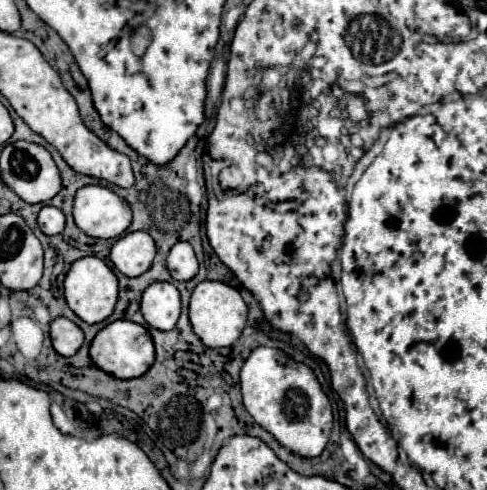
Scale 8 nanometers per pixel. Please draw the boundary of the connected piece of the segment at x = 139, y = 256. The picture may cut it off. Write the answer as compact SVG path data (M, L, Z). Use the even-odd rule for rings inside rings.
M129 232L111 248L111 262L125 276L141 276L155 258L155 242L145 232Z

